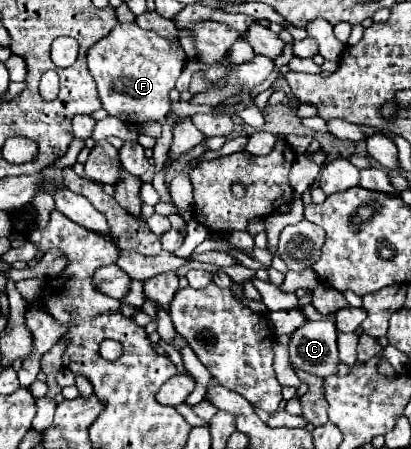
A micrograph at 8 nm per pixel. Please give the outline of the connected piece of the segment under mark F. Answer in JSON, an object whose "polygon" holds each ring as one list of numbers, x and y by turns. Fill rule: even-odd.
{"polygon":[[119,23,103,41,97,41,97,45,93,45,87,51,87,65,97,83,103,109,109,115,115,115,117,119,121,119,123,123,141,125,145,121,163,119,169,113,169,91,175,87,175,81,185,67,185,53,179,43,173,45,167,39,159,37,155,31,145,31,137,23,131,23,131,25]]}

